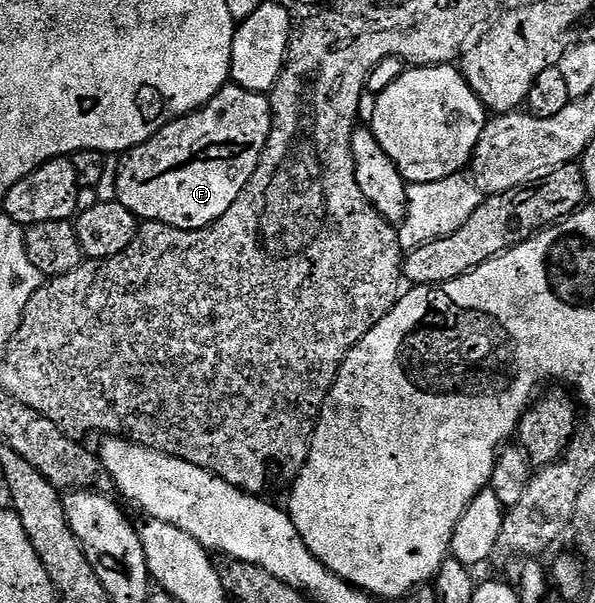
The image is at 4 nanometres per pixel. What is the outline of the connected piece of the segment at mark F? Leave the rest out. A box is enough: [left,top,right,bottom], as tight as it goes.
[116,85,273,231]

